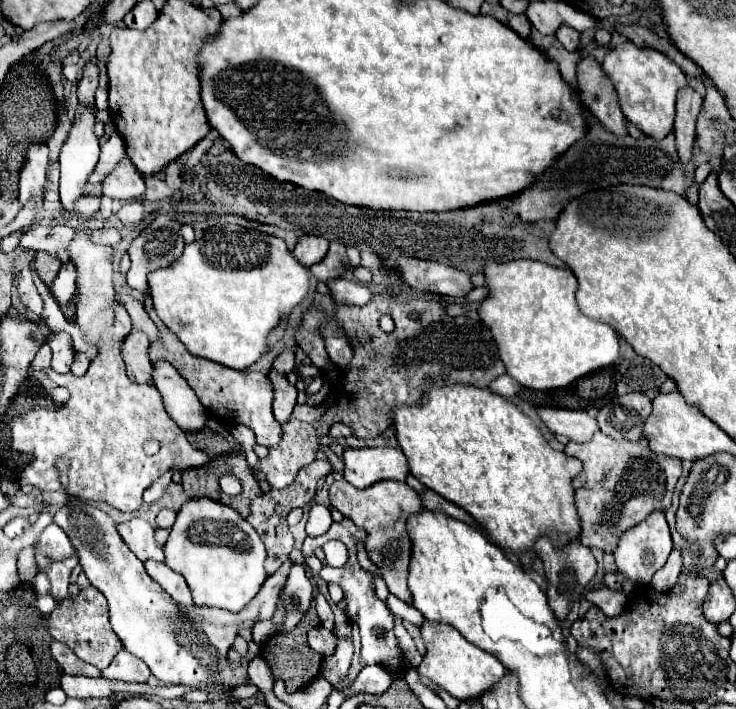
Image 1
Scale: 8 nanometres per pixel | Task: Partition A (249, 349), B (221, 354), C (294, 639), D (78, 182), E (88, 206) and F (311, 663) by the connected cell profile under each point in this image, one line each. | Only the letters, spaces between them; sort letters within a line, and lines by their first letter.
A B
C F
D
E

